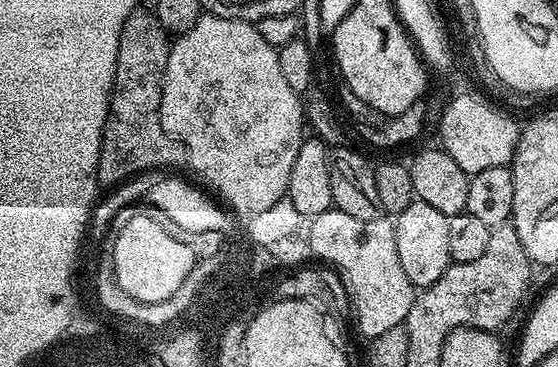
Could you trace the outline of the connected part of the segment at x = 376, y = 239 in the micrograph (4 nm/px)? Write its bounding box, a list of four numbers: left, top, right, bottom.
[306,208,418,340]

